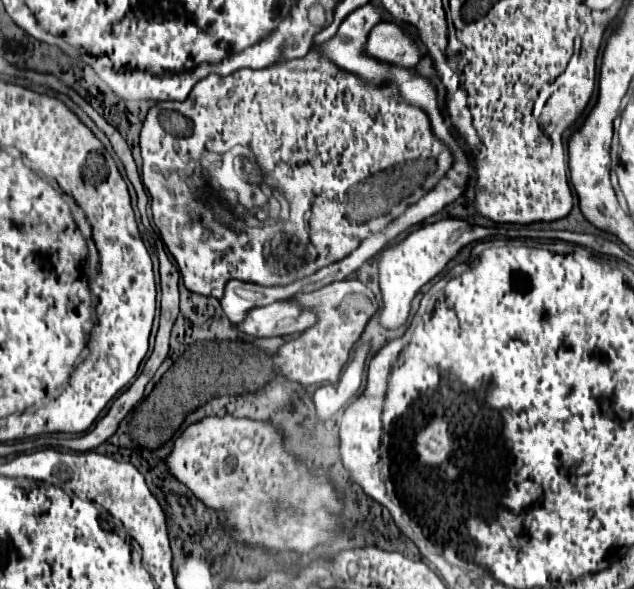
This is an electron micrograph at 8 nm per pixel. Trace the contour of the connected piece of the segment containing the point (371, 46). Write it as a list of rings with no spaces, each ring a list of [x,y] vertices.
[[[380,22],[372,28],[364,52],[378,62],[394,64],[400,68],[414,68],[420,60],[416,42],[392,22]]]

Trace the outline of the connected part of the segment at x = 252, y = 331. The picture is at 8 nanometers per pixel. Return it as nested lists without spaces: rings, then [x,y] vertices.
[[[274,302],[270,306],[252,308],[244,316],[236,330],[250,334],[252,338],[270,338],[270,336],[292,336],[308,326],[312,326],[316,316],[312,312],[300,310],[288,302]]]

